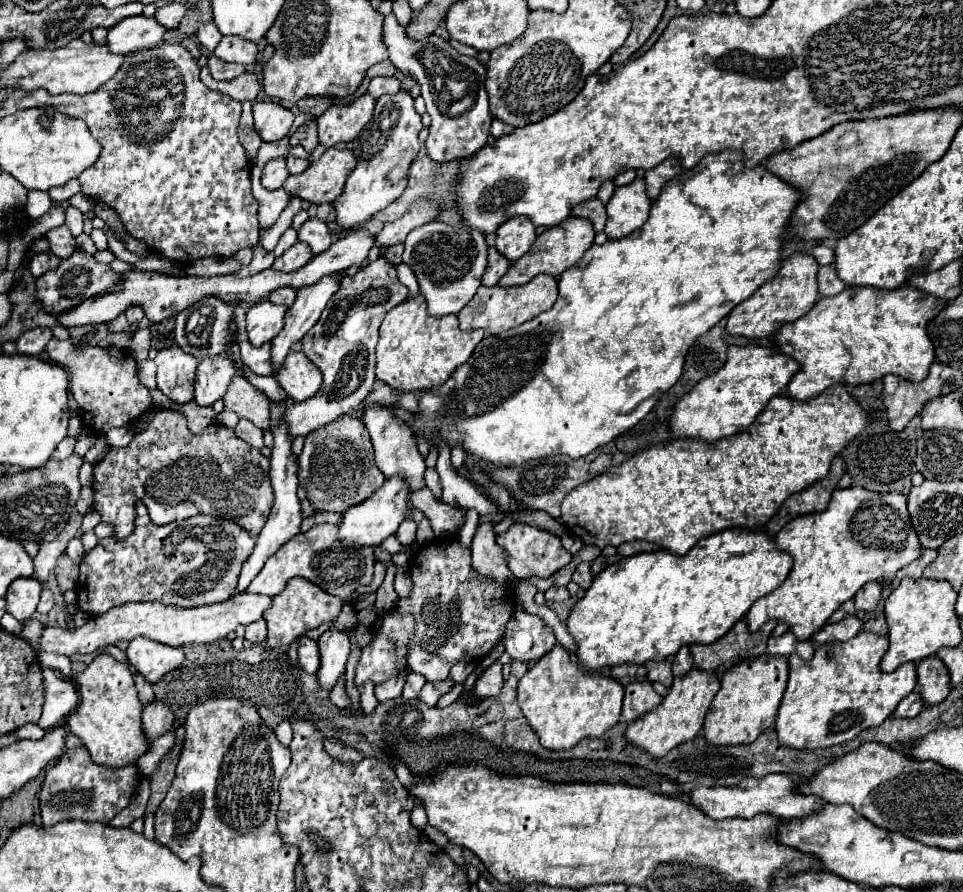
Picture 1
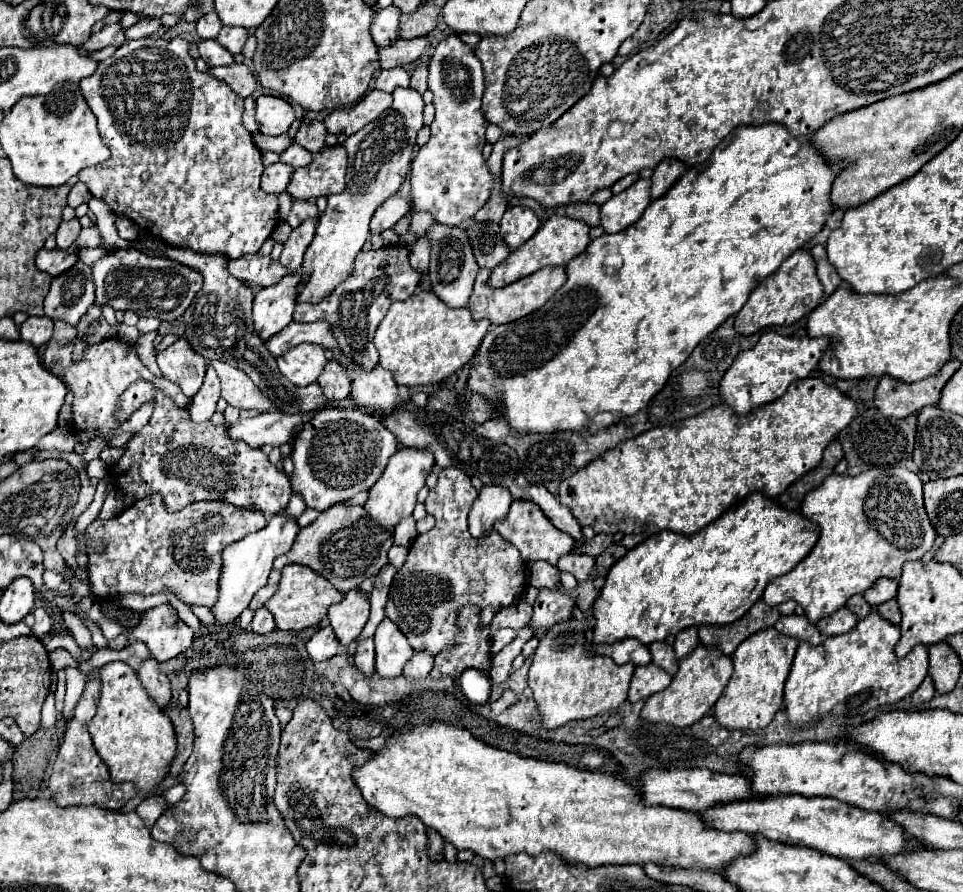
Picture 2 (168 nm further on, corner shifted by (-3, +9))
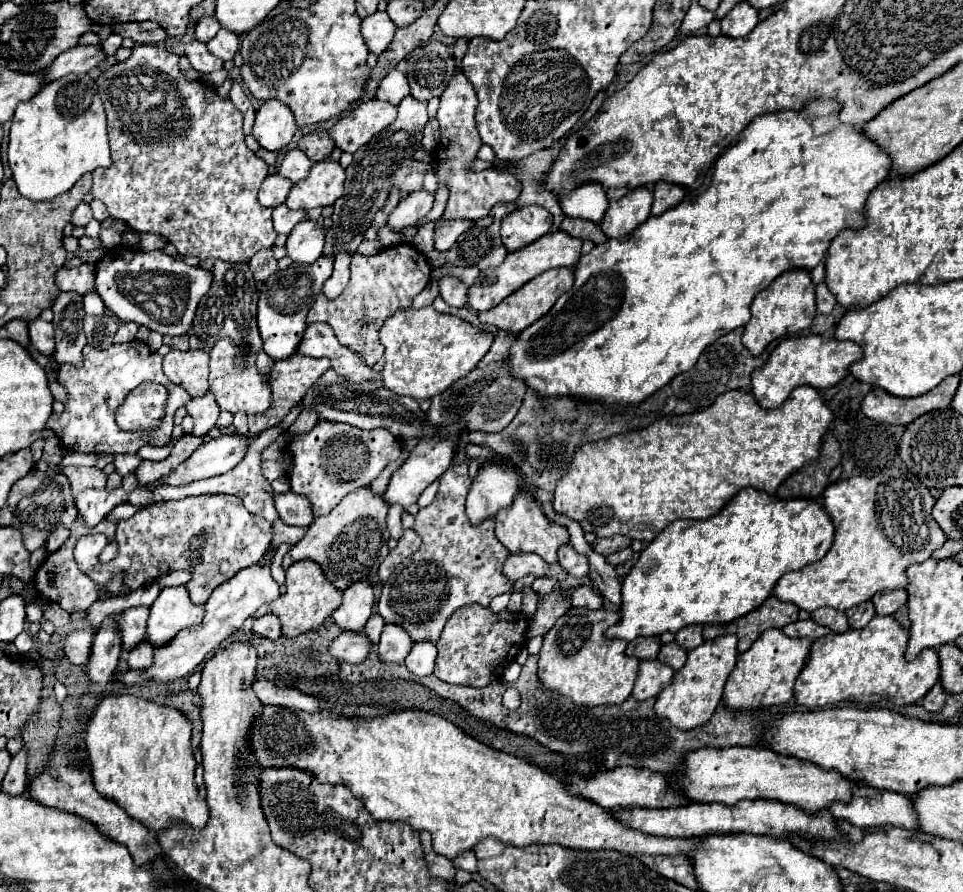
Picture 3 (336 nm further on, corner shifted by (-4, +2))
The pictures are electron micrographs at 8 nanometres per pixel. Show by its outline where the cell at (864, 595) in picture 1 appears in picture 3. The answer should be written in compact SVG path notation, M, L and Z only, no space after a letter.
M896 589L896 591L880 591L872 597L876 615L892 615L906 603L906 589Z

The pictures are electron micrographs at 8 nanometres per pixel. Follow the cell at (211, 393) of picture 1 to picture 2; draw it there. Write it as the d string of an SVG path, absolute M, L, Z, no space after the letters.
M209 364L205 382L203 382L201 390L197 392L197 396L189 404L189 416L193 422L205 422L213 416L217 400L219 400L219 390L221 390L221 382Z

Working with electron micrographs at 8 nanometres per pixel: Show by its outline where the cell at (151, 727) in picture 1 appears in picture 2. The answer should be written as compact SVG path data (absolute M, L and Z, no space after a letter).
M147 658L147 664L143 664L143 668L139 668L137 672L141 684L145 686L147 694L163 708L167 702L171 702L171 688L169 688L169 680L167 676L161 672L159 662L155 658Z

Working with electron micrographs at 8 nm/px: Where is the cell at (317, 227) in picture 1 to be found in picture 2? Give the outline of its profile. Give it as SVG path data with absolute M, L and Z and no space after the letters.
M293 200L293 204L291 204L291 210L289 210L289 214L285 216L285 222L291 226L291 228L295 228L295 226L299 226L305 218L317 218L319 216L319 210L317 210L317 206L315 204L311 204L311 202L303 202L303 200Z

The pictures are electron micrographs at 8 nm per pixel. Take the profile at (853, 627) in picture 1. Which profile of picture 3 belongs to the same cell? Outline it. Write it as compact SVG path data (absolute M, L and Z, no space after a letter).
M820 609L820 611L814 611L812 613L812 619L816 623L822 623L826 627L830 627L834 633L844 633L848 631L848 619L842 611L836 611L836 609Z

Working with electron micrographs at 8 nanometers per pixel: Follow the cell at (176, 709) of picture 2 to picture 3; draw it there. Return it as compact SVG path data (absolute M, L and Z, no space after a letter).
M184 691L184 693L178 693L178 695L166 697L164 705L176 707L180 713L184 713L190 719L190 723L192 723L192 749L198 751L200 733L202 733L202 727L200 727L200 697L196 693Z

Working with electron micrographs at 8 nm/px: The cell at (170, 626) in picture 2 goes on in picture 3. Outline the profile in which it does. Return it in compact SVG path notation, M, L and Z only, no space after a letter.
M184 585L178 587L166 587L160 591L158 599L154 601L154 605L150 607L150 617L148 617L148 625L146 625L146 639L152 647L164 647L168 645L182 629L186 627L196 627L200 623L200 619L204 617L204 607L196 607L186 593Z

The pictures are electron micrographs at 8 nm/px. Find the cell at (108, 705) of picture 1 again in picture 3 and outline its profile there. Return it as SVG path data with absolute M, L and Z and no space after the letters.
M106 695L96 707L84 733L94 787L104 797L118 803L132 819L142 821L152 831L164 829L172 821L188 821L196 829L204 827L208 821L208 809L206 801L198 797L198 789L194 785L196 761L190 749L190 729L190 721L172 707L162 707L132 695Z

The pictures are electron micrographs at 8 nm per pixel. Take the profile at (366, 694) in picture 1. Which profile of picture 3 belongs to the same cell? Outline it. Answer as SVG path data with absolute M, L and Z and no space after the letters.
M372 615L364 627L364 635L368 635L370 643L372 645L378 645L378 639L380 639L380 633L384 629L384 619L380 619L380 615Z

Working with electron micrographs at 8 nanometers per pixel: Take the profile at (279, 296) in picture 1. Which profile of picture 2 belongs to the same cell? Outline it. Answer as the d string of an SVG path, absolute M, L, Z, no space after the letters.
M259 252L247 254L237 260L229 260L227 266L229 272L239 280L245 280L249 284L259 284L259 286L273 286L289 272L285 266L271 260L271 256Z

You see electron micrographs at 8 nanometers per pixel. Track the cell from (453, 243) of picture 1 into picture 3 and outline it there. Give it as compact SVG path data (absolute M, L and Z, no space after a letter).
M442 273L438 277L438 289L440 297L450 305L450 307L466 307L468 303L468 287L454 275Z

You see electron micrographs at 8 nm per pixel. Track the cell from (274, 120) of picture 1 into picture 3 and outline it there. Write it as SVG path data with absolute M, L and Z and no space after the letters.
M272 99L272 101L266 101L256 111L252 135L264 149L278 151L278 149L286 147L290 143L294 131L296 131L296 121L294 121L294 115L288 105Z

